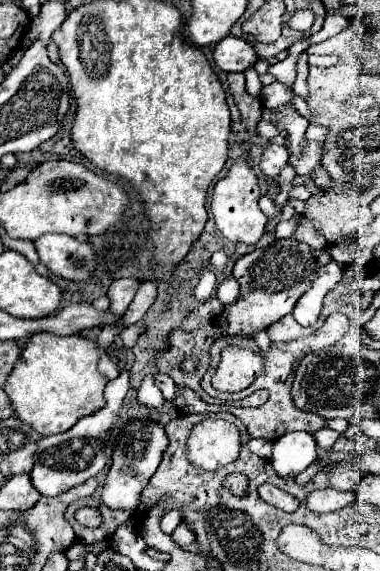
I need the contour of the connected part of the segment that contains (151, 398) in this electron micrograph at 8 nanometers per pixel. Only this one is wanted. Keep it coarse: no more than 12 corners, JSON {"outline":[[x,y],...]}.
{"outline":[[153,376],[141,382],[139,404],[161,410],[165,400]]}

